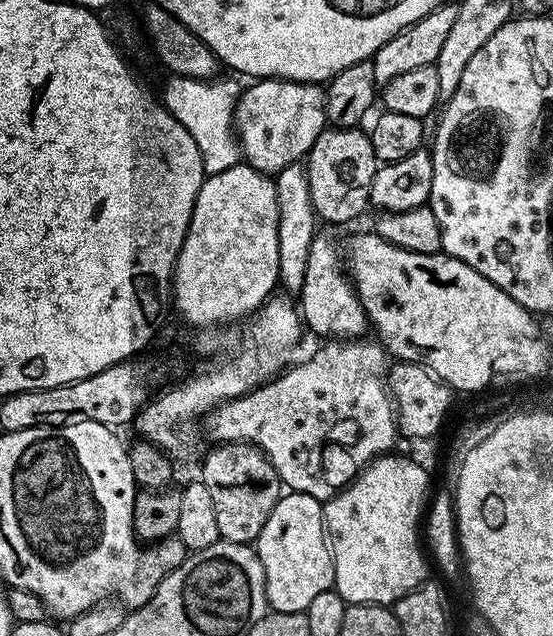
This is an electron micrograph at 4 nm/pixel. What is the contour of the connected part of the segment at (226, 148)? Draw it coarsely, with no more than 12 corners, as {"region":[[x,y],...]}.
{"region":[[169,78],[166,110],[207,174],[239,164],[234,81]]}

